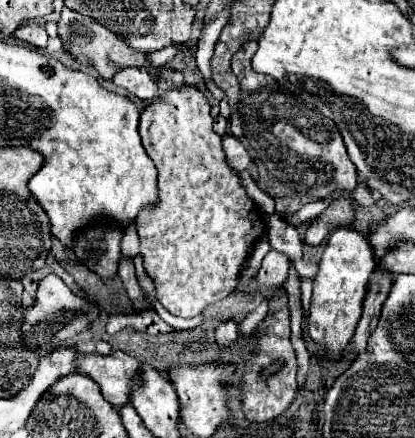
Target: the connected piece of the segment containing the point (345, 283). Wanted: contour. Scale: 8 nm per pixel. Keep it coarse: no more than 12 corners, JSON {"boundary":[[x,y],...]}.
{"boundary":[[365,231],[329,235],[309,335],[337,359],[379,263]]}

